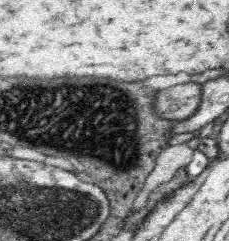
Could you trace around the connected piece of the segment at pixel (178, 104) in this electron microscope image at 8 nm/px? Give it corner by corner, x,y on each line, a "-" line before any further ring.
175,84
154,92
152,109
155,116
177,120
191,116
199,106
201,84

